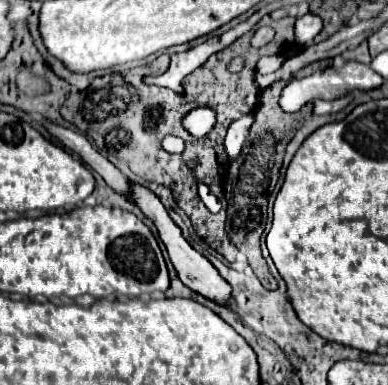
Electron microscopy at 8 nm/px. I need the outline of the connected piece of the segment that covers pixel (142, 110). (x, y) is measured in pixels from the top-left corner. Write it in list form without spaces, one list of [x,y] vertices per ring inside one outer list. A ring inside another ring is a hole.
[[[265,17],[261,23],[275,29],[275,37],[271,43],[255,49],[255,47],[251,47],[253,33],[243,35],[239,41],[235,41],[227,49],[215,53],[215,57],[209,57],[203,63],[203,67],[195,69],[195,73],[191,73],[191,77],[187,77],[187,81],[185,81],[183,93],[175,93],[175,91],[169,91],[169,89],[163,89],[157,85],[147,85],[145,81],[137,81],[139,77],[135,77],[135,69],[131,73],[129,71],[125,73],[123,69],[113,69],[113,71],[107,71],[107,73],[95,77],[87,89],[83,89],[79,93],[71,93],[65,101],[67,121],[71,121],[83,133],[87,133],[101,151],[127,161],[129,169],[135,175],[139,175],[140,185],[149,187],[148,189],[152,183],[161,183],[161,185],[169,187],[175,195],[175,201],[179,201],[179,205],[183,205],[183,211],[189,215],[193,227],[203,227],[203,231],[197,231],[197,235],[211,249],[221,253],[229,263],[235,261],[237,247],[231,241],[227,245],[229,237],[225,233],[225,209],[219,211],[217,215],[209,213],[209,209],[201,203],[201,199],[197,195],[197,181],[203,181],[205,185],[209,185],[209,189],[223,201],[223,205],[227,205],[227,201],[223,197],[225,167],[229,163],[229,157],[223,147],[227,127],[235,119],[249,115],[257,107],[257,101],[261,95],[261,91],[253,85],[253,73],[255,73],[257,61],[263,55],[285,53],[295,43],[293,41],[295,39],[295,35],[293,35],[295,19],[293,17],[283,17],[279,21]],[[235,57],[243,57],[245,63],[243,63],[243,71],[233,75],[233,73],[229,73],[229,63]],[[195,107],[211,107],[217,113],[215,129],[211,129],[211,133],[207,137],[197,139],[197,137],[191,137],[191,133],[187,133],[183,129],[183,117],[187,115],[187,111],[191,111]],[[165,135],[181,137],[185,141],[185,151],[181,155],[167,153],[161,147],[161,141]],[[189,161],[195,161],[195,165],[197,165],[195,171],[189,171],[189,165],[187,165]]]

